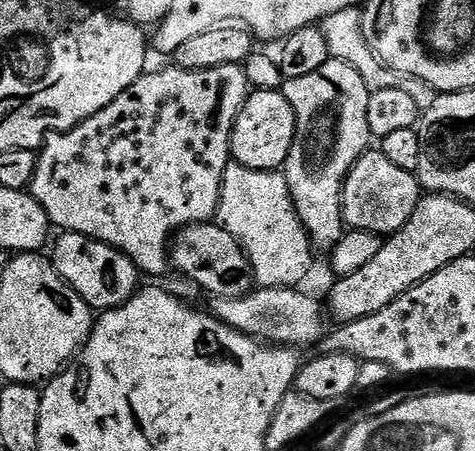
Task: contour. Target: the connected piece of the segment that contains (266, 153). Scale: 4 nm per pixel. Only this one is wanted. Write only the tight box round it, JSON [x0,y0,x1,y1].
[231,90,295,171]

